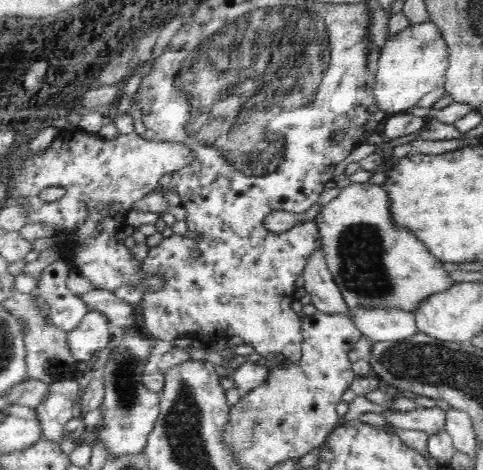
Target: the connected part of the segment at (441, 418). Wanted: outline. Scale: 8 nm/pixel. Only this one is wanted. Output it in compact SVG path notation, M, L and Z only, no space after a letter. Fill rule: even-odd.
M418 407L408 413L389 411L383 416L387 424L401 429L417 429L425 433L439 433L441 429L446 429L447 411L441 407L423 408Z

